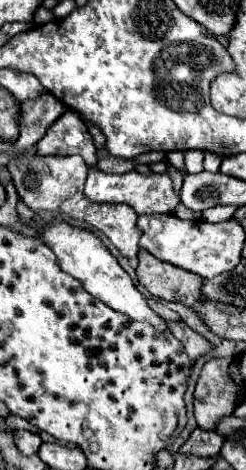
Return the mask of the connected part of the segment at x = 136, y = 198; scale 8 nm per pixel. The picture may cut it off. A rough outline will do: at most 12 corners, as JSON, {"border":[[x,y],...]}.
{"border":[[89,168],[85,196],[141,214],[179,204],[167,174]]}

